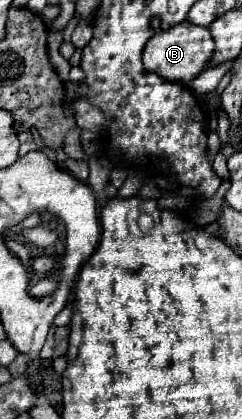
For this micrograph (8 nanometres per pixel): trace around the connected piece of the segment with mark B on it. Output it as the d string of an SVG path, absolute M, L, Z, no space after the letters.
M185 20L181 24L175 24L169 30L157 32L153 38L149 38L149 42L145 44L145 50L143 50L143 66L145 66L145 70L155 72L155 74L163 76L165 80L173 80L177 84L189 84L201 70L207 68L213 48L215 48L215 44L209 34L209 28L197 26L197 24L191 24Z

